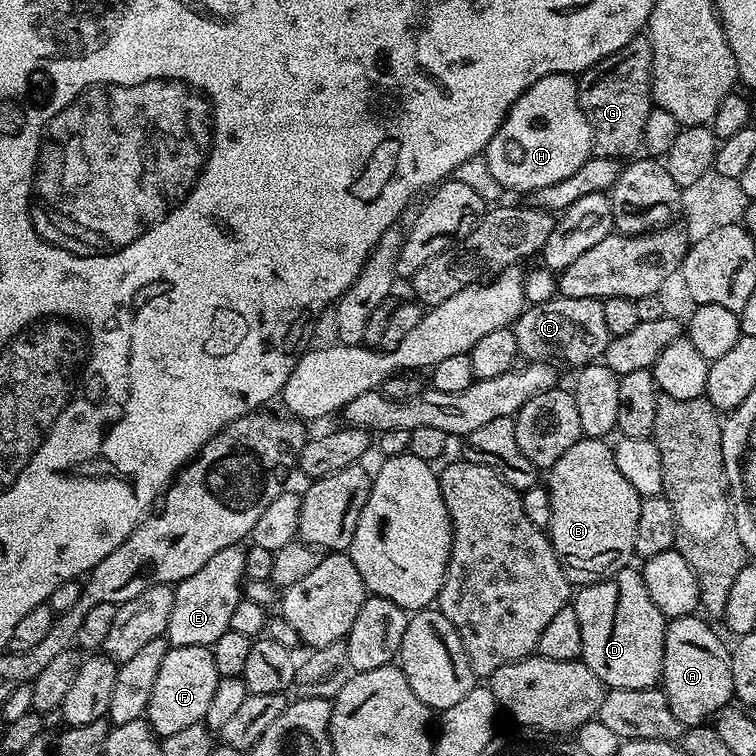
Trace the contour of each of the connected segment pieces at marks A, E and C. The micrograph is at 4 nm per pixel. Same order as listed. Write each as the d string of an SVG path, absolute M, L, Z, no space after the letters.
M699 615L677 616L667 621L664 630L664 675L662 687L668 695L670 710L682 726L695 726L711 721L717 712L729 707L734 700L732 681L732 657L729 645L720 641L720 636L707 624L707 619L699 620Z
M240 544L230 546L226 550L218 550L198 574L180 581L174 588L174 610L170 610L170 622L166 639L173 648L178 646L209 647L222 634L229 632L230 618L234 608L242 599L242 585L246 579L244 574L245 549Z
M557 294L550 302L528 304L511 327L521 356L530 362L557 362L583 366L597 363L609 342L603 303L597 298L570 298Z

